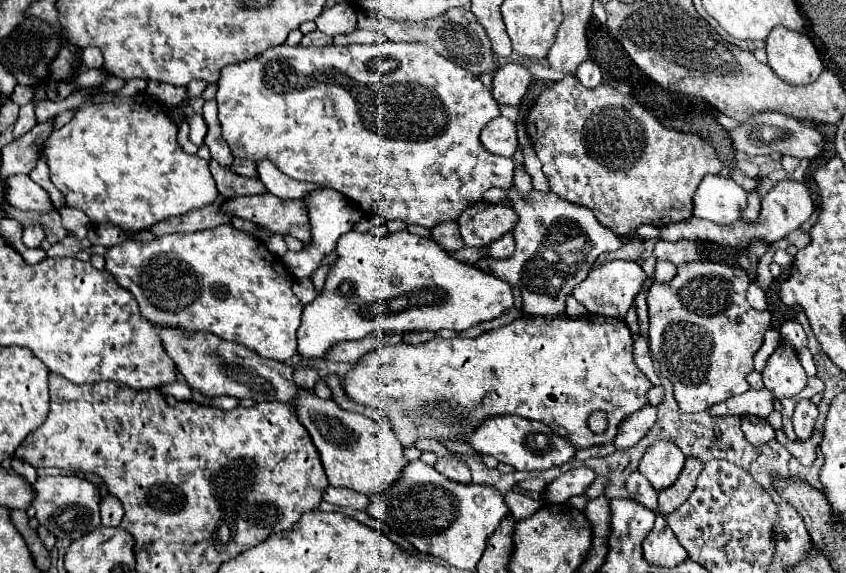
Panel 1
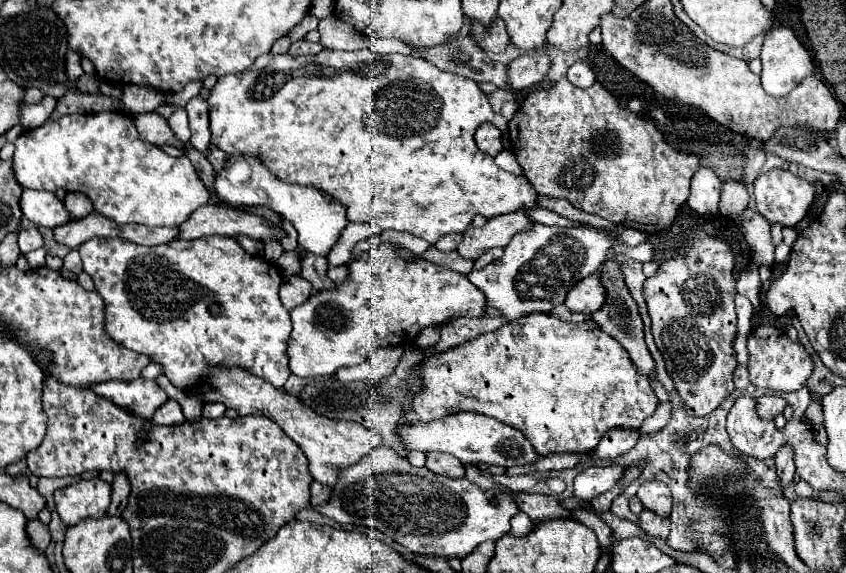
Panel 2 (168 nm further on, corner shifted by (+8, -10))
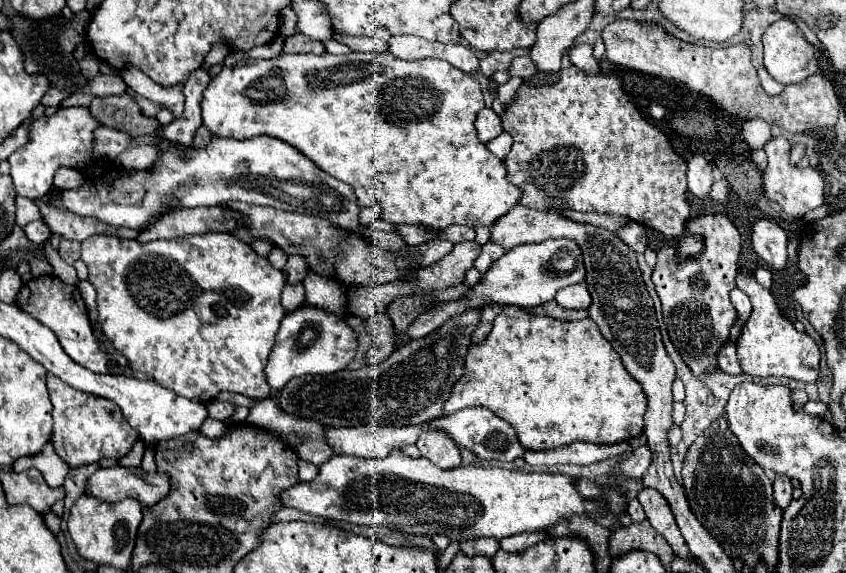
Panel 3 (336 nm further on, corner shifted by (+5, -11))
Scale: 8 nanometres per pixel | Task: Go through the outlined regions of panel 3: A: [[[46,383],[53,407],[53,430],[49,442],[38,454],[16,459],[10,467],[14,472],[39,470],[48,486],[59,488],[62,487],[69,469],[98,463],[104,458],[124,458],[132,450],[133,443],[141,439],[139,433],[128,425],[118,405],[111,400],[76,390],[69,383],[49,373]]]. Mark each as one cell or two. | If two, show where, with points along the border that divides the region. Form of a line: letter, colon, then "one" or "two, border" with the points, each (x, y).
A: two, border (49, 441), (55, 453), (69, 468)

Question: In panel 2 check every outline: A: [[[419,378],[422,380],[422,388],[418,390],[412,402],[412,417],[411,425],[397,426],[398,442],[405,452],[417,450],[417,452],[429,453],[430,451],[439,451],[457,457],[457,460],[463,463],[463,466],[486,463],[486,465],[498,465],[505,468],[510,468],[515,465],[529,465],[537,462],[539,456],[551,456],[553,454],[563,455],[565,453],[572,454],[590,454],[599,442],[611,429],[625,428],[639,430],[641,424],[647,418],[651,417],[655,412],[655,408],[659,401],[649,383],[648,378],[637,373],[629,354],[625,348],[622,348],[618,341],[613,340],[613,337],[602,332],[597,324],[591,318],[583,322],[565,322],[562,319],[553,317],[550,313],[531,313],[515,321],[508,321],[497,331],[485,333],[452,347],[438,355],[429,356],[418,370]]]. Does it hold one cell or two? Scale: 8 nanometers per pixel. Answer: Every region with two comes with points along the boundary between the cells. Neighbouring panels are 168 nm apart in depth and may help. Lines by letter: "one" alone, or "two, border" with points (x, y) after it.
A: two, border (413, 419), (429, 421), (461, 410), (480, 412), (516, 428), (539, 455)

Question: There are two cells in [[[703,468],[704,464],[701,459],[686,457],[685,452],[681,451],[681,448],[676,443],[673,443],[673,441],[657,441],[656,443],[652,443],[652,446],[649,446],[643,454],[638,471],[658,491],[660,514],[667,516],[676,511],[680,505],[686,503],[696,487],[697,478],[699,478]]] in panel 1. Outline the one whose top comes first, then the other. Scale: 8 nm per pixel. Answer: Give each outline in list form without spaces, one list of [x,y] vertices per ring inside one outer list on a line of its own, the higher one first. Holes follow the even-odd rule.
[[[657,441],[643,454],[638,471],[659,492],[677,481],[686,459],[685,452],[673,441]]]
[[[697,457],[686,459],[685,466],[679,474],[679,478],[673,485],[658,492],[658,505],[660,514],[670,515],[676,511],[680,505],[686,503],[696,487],[697,478],[704,468],[703,461]]]

